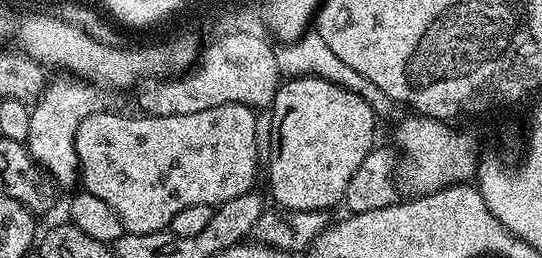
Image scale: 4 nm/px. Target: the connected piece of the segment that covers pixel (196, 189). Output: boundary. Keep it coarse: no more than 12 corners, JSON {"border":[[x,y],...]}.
{"border":[[254,108],[112,115],[79,179],[131,233],[254,190]]}

